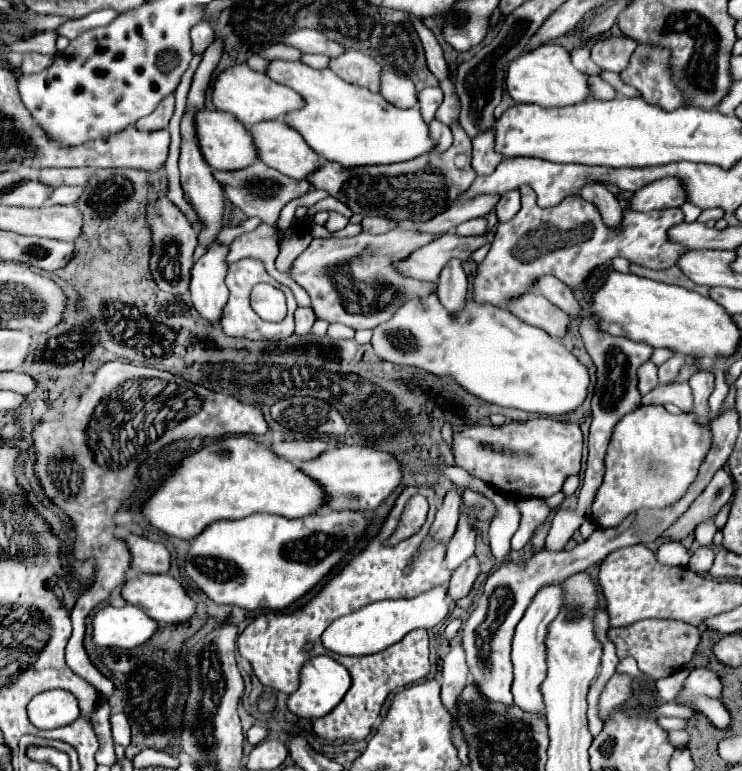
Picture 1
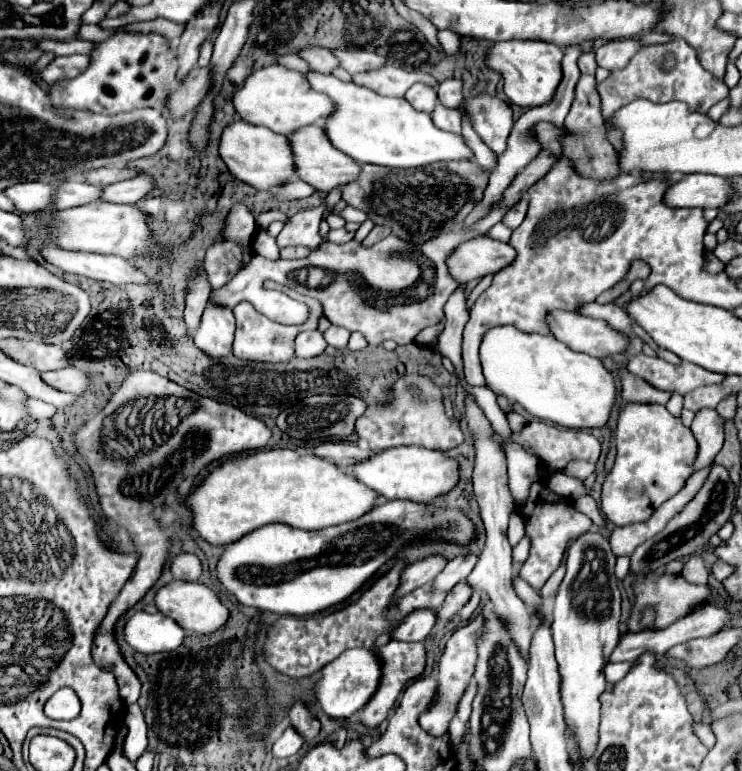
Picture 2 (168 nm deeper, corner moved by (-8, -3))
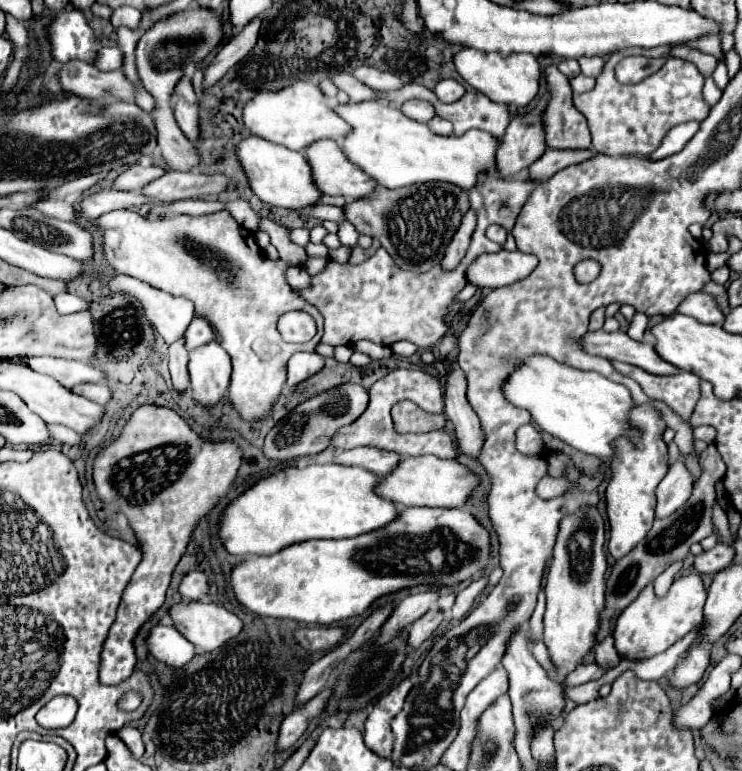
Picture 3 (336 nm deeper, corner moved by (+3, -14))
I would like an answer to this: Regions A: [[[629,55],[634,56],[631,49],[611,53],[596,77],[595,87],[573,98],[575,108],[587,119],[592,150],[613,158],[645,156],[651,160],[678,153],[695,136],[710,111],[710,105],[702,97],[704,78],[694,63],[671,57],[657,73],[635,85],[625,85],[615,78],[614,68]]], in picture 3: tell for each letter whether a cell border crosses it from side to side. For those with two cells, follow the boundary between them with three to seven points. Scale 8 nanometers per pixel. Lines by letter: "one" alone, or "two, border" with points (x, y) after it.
A: two, border (699, 122), (688, 120), (673, 126), (664, 135), (656, 149), (647, 156)

